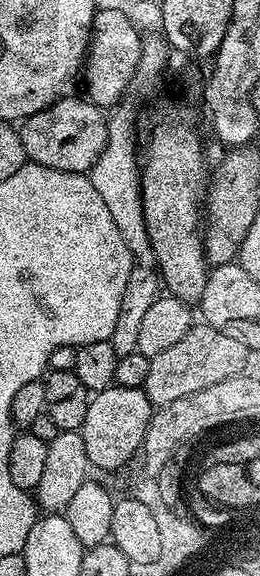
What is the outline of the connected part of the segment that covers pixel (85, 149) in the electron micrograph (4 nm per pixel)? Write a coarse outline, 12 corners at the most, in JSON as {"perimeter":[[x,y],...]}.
{"perimeter":[[60,98],[21,120],[29,162],[81,175],[108,141],[89,98]]}

